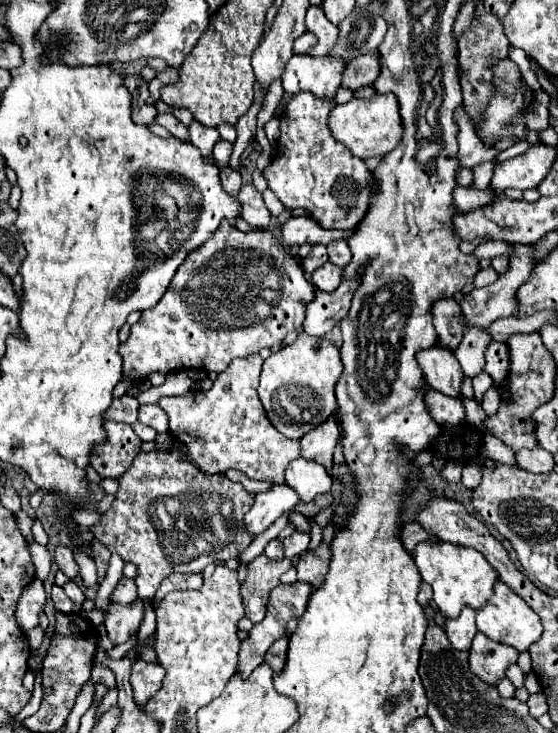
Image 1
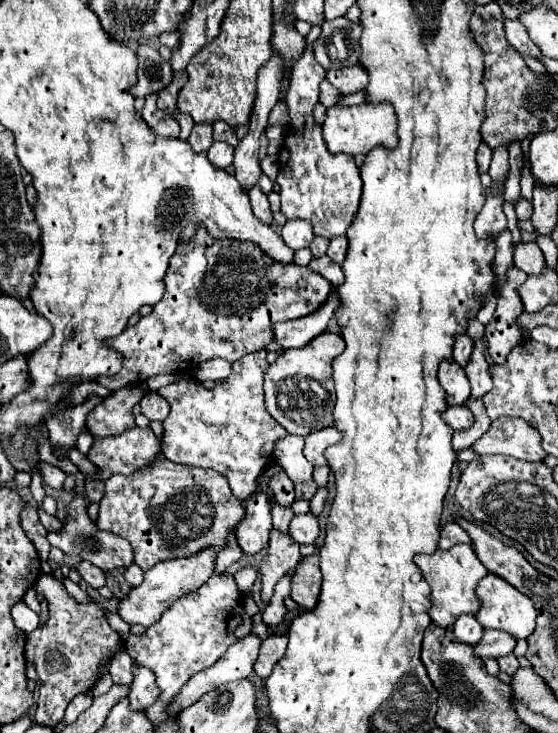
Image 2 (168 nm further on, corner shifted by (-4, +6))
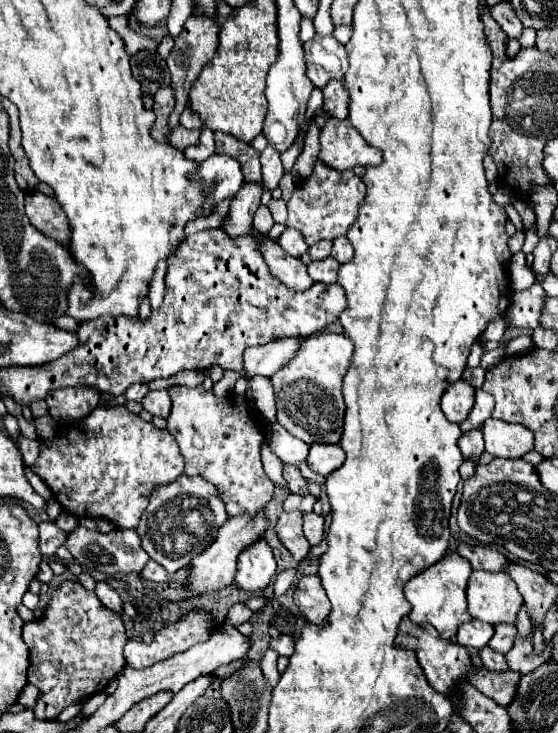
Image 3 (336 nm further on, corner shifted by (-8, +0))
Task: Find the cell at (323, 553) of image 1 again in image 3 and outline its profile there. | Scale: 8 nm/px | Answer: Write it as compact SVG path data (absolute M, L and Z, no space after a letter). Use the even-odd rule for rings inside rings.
M304 575L298 579L294 591L294 603L300 607L300 613L310 621L322 625L330 613L330 601L324 593L322 581L318 575Z

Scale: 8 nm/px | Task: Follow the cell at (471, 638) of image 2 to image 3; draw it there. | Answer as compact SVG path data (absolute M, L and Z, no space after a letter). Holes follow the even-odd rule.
M472 619L458 629L458 643L464 647L476 647L482 649L488 645L488 641L494 635L494 627L488 623L482 623L478 619Z

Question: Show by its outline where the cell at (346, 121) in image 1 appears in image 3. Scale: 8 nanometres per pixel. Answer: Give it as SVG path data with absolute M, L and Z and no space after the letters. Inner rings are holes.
M328 119L320 131L320 161L338 171L354 169L356 165L378 165L382 153L368 145L348 119Z

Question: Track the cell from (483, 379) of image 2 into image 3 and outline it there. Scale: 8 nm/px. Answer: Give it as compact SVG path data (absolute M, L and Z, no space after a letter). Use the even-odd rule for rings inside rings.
M476 389L476 405L470 411L470 415L460 423L462 431L470 431L474 427L482 427L482 423L492 415L494 409L494 397L482 389Z

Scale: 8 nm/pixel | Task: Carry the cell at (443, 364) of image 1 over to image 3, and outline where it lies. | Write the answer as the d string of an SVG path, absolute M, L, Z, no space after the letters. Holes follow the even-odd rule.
M464 379L456 381L444 391L442 411L446 419L450 419L452 423L462 423L472 407L474 407L474 387L470 387L470 383L466 383Z

